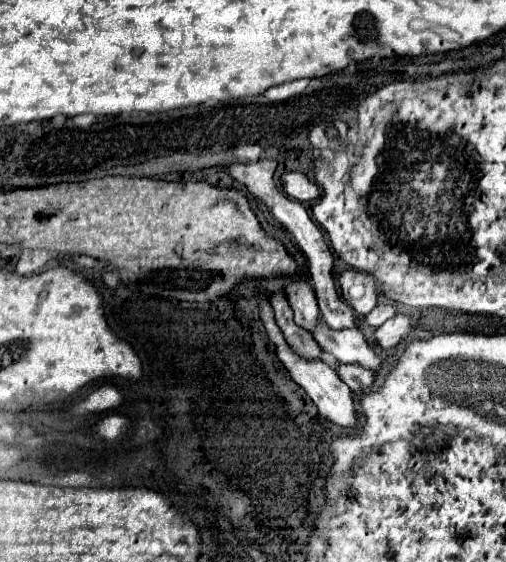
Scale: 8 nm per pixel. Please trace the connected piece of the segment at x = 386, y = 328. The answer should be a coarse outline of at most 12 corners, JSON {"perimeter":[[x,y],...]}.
{"perimeter":[[398,313],[376,331],[382,349],[396,347],[412,329],[412,317]]}

